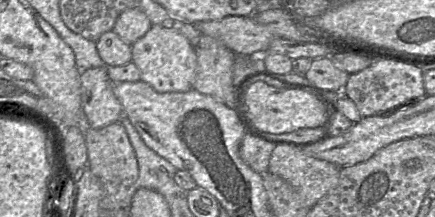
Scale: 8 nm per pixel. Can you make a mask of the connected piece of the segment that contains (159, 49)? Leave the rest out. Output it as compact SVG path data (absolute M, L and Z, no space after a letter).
M160 25L150 30L132 45L132 61L141 73L141 80L158 92L187 92L193 88L197 55L195 47L179 32Z

